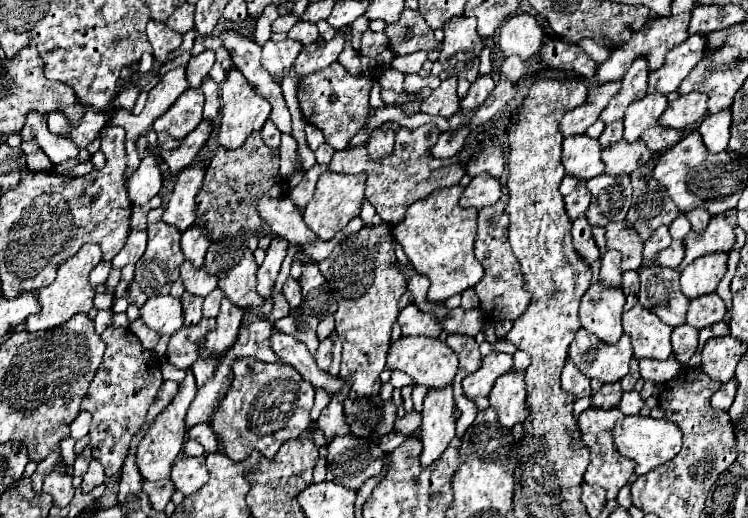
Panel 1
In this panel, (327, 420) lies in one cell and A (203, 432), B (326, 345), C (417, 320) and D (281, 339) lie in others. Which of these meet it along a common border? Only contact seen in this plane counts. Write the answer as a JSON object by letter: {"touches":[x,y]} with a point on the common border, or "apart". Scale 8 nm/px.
{"A":"apart","B":"apart","C":"apart","D":{"touches":[338,389]}}

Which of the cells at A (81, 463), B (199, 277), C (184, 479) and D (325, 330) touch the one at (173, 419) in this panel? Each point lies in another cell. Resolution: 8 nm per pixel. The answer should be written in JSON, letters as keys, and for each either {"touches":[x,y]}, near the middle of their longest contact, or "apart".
{"A":"apart","B":"apart","C":{"touches":[172,463]},"D":"apart"}

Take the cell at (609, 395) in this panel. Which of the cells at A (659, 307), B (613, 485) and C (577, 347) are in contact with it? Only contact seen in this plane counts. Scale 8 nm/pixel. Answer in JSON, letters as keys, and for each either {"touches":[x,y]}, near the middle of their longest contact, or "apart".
{"A":"apart","B":{"touches":[603,408]},"C":{"touches":[611,382]}}

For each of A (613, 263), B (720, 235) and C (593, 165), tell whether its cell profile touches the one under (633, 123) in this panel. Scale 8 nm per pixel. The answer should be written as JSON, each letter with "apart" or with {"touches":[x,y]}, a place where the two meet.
{"A":"apart","B":"apart","C":"apart"}

